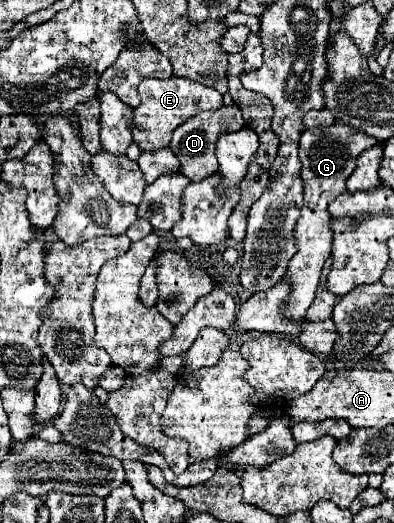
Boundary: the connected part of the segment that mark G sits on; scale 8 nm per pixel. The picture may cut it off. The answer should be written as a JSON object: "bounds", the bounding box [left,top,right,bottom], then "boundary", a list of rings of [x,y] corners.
{"bounds":[283,124,377,322],"boundary":[[[345,124],[313,128],[313,130],[305,130],[301,134],[299,160],[301,160],[305,202],[303,202],[297,226],[293,230],[297,252],[289,260],[289,266],[283,276],[283,280],[289,282],[289,286],[291,286],[289,300],[283,304],[285,320],[295,320],[295,322],[305,320],[305,312],[309,310],[313,296],[317,292],[317,286],[319,286],[323,264],[331,252],[333,230],[331,230],[331,216],[327,212],[327,206],[331,200],[335,200],[339,194],[345,192],[345,182],[351,176],[351,172],[355,170],[357,156],[375,144],[377,144],[377,140],[373,136],[367,136]]]}

